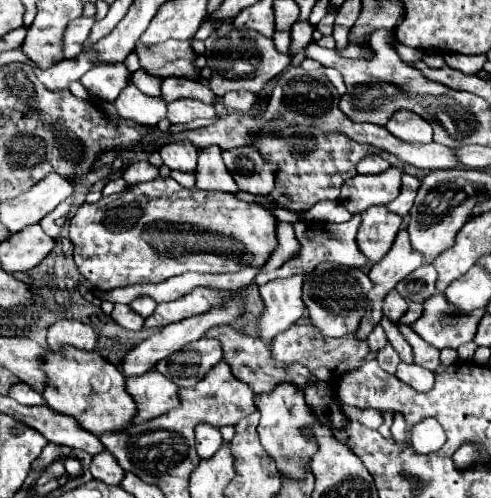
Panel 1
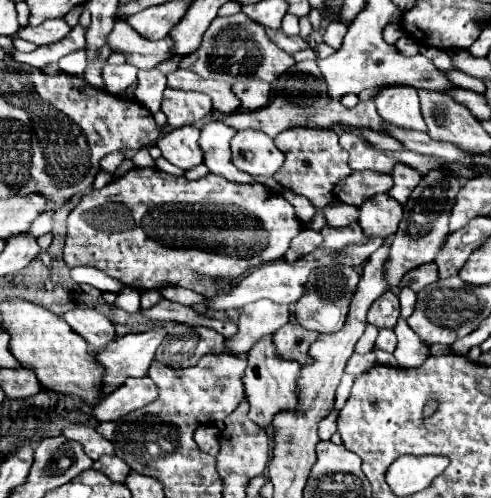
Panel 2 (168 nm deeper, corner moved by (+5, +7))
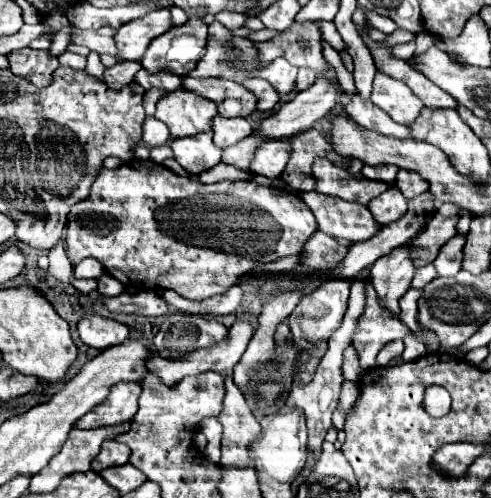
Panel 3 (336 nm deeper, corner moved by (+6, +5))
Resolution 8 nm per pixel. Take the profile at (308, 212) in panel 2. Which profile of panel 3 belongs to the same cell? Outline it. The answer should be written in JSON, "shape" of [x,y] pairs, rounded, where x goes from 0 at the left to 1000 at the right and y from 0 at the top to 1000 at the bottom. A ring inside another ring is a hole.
{"shape":[[[615,386],[611,398],[640,426],[652,446],[648,458],[668,474],[729,486],[749,482],[770,466],[770,450],[745,414],[701,406],[697,398],[676,398],[652,386]]]}

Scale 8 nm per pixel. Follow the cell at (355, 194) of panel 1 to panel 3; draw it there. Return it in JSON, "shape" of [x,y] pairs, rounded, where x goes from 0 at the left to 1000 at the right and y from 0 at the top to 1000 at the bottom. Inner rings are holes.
{"shape":[[[644,321],[635,333],[635,353],[644,357],[644,382],[656,390],[688,394],[709,406],[749,410],[758,398],[790,382],[786,365],[758,365],[735,347],[713,349],[680,333],[672,321]]]}

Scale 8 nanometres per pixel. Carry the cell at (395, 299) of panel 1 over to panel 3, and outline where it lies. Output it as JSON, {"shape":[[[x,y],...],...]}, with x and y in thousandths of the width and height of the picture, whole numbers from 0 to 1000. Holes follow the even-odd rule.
{"shape":[[[745,566],[745,618],[733,635],[729,663],[717,679],[717,691],[729,703],[733,715],[733,739],[754,743],[766,735],[766,711],[770,703],[798,683],[823,679],[823,671],[835,671],[835,663],[794,627],[782,622],[766,582],[754,566]]]}

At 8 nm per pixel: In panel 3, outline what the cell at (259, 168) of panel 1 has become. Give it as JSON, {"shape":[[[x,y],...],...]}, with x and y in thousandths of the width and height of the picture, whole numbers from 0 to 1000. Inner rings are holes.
{"shape":[[[562,281],[562,285],[530,285],[530,301],[521,301],[513,317],[509,345],[566,357],[587,325],[587,285]]]}

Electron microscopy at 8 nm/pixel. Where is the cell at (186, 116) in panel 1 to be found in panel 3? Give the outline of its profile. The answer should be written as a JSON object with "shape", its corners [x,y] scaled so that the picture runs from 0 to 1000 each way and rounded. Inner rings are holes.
{"shape":[[[358,181],[326,197],[314,233],[346,257],[350,277],[375,277],[428,261],[428,241],[440,229],[440,209],[432,201],[395,185]]]}

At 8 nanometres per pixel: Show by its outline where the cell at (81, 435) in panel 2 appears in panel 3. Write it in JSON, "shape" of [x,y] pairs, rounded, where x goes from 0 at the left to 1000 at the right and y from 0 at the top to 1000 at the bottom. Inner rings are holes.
{"shape":[[[220,884],[204,900],[204,912],[187,924],[187,944],[204,948],[204,944],[224,940],[224,936],[257,932],[261,928],[261,916],[265,916],[261,896],[253,896],[248,888],[236,888],[236,884]]]}

